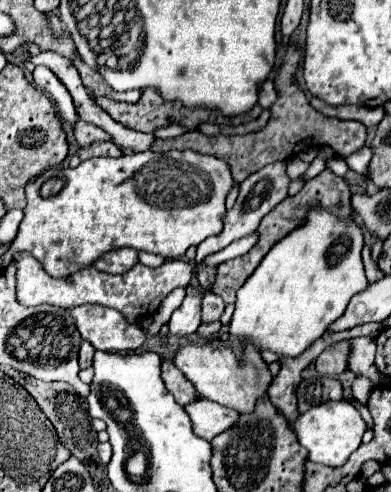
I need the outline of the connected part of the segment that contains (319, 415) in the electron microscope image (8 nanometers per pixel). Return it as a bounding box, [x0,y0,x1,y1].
[293,400,367,466]

